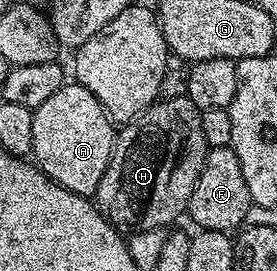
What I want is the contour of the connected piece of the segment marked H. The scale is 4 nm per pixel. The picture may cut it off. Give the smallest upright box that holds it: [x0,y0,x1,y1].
[95,95,207,233]

